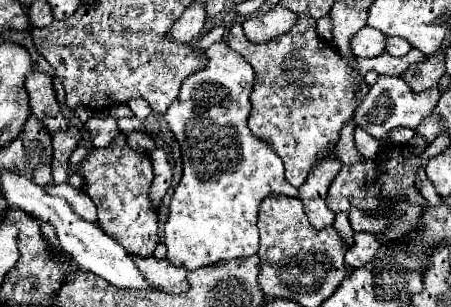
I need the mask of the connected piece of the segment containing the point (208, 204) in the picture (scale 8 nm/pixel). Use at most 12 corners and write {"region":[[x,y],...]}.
{"region":[[225,40],[161,116],[183,154],[163,226],[185,270],[257,254],[298,196],[247,128],[253,68]]}

